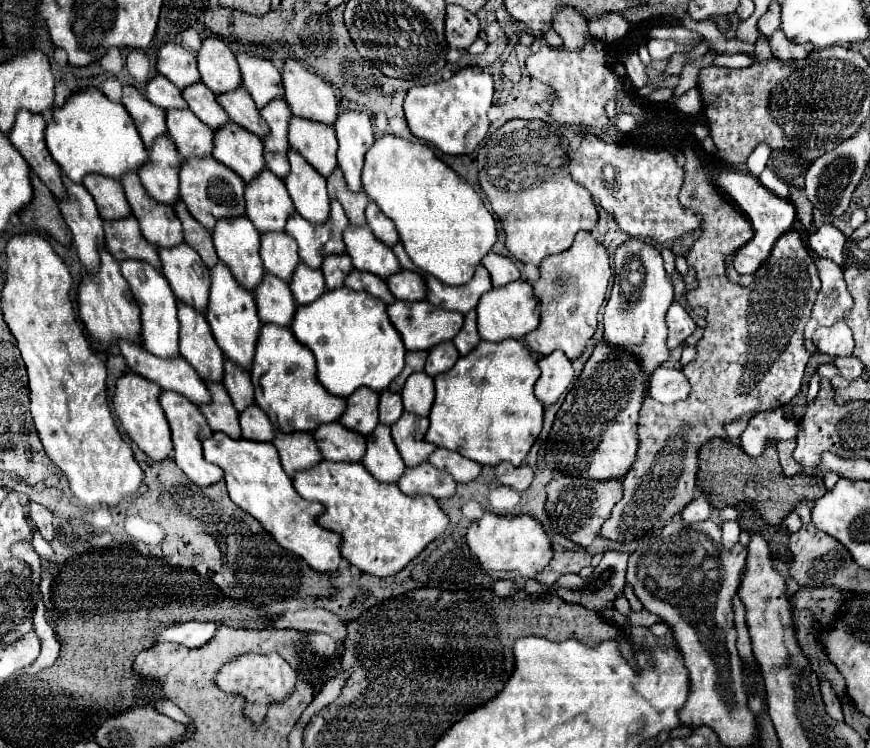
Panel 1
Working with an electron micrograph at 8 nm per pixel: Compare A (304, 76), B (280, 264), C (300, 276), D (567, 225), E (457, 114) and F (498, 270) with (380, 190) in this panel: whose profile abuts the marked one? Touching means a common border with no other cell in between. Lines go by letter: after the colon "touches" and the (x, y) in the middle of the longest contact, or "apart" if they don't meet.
A: apart
B: apart
C: apart
D: touches (483, 198)
E: touches (429, 144)
F: touches (485, 256)

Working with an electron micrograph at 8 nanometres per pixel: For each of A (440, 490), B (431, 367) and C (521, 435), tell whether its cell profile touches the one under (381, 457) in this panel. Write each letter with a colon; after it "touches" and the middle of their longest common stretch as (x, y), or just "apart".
A: touches (401, 476)
B: apart
C: apart

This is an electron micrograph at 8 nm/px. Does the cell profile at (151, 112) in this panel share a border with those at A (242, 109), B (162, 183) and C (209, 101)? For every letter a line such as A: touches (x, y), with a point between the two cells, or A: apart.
A: apart
B: touches (155, 139)
C: apart

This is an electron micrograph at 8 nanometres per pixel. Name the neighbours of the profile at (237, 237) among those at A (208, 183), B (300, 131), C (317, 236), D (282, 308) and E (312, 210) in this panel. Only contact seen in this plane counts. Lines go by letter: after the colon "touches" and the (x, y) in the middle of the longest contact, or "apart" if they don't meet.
A: touches (226, 217)
B: apart
C: apart
D: touches (259, 281)
E: apart

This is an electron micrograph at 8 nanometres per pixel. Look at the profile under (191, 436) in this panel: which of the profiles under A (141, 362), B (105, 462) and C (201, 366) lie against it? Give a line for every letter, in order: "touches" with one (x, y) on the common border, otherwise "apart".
A: touches (182, 395)
B: apart
C: apart

